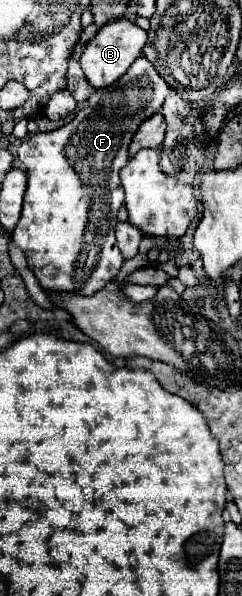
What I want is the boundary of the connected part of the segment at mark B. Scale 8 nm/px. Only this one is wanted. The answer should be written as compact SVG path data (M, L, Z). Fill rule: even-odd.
M117 18L107 22L105 26L101 26L99 34L95 34L95 38L85 46L79 64L89 80L89 84L93 88L105 88L111 86L117 78L121 78L127 68L133 64L133 60L137 60L137 56L141 56L141 50L147 42L147 32L141 30L135 22L127 20L127 18Z

